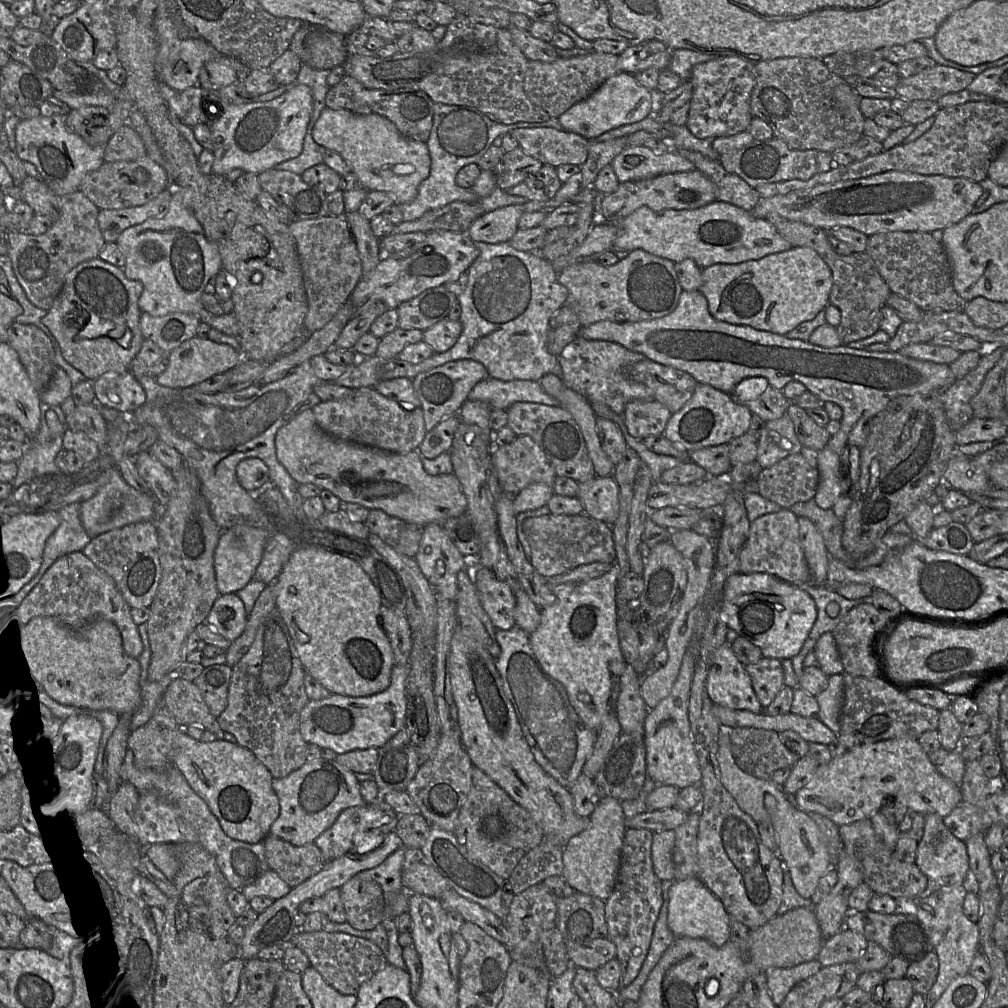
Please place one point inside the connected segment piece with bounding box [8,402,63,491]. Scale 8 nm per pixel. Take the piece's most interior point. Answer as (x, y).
(37, 458)

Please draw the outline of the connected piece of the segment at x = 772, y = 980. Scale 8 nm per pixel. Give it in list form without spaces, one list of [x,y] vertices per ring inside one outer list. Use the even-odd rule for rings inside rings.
[[[817,959],[789,968],[769,968],[763,972],[773,1001],[780,1005],[789,990],[798,982],[818,972],[821,964]]]

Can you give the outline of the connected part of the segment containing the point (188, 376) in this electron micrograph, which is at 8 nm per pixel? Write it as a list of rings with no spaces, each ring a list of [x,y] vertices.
[[[195,336],[168,352],[167,358],[168,366],[155,378],[157,383],[171,388],[188,388],[229,371],[239,363],[242,356],[231,345]]]

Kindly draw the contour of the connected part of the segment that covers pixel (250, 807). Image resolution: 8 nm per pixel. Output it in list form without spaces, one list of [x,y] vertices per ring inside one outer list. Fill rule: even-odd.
[[[178,728],[172,741],[171,765],[182,773],[193,791],[207,803],[227,836],[242,842],[257,843],[269,835],[270,827],[280,813],[279,799],[272,788],[274,779],[271,773],[250,750],[224,740],[194,740]]]

